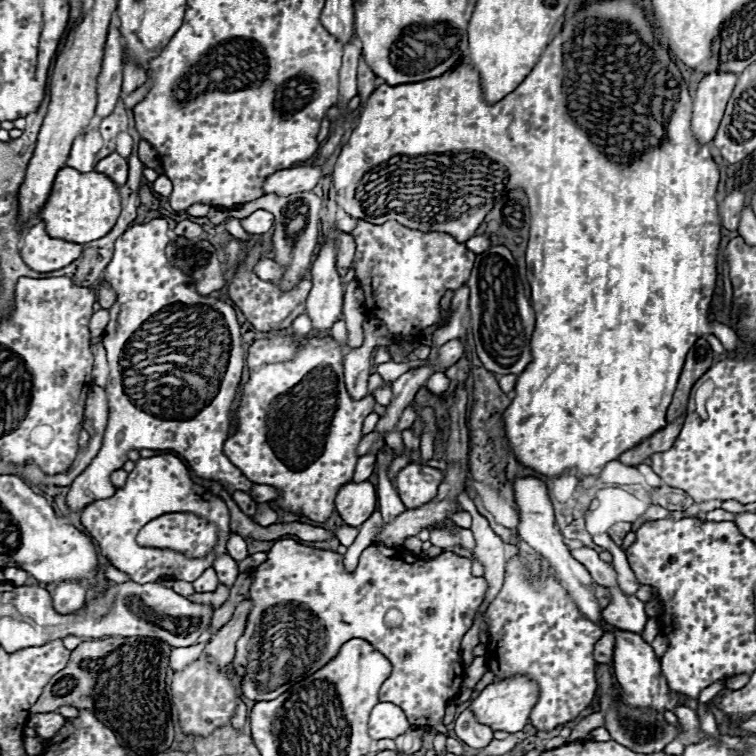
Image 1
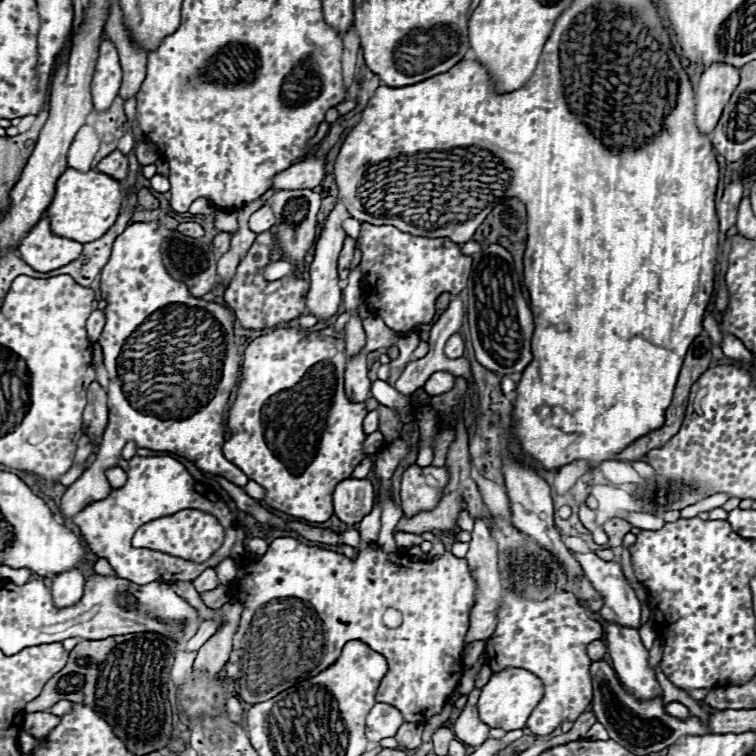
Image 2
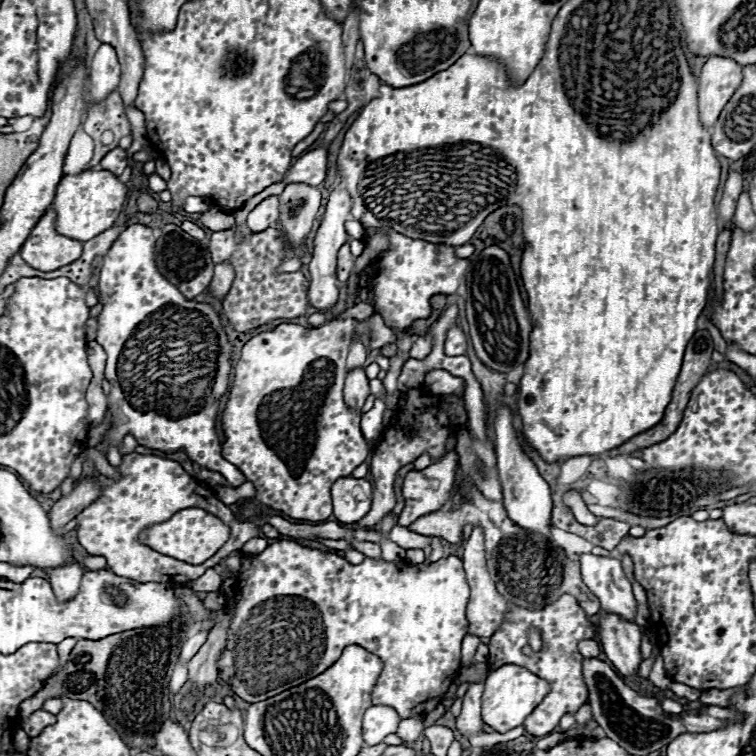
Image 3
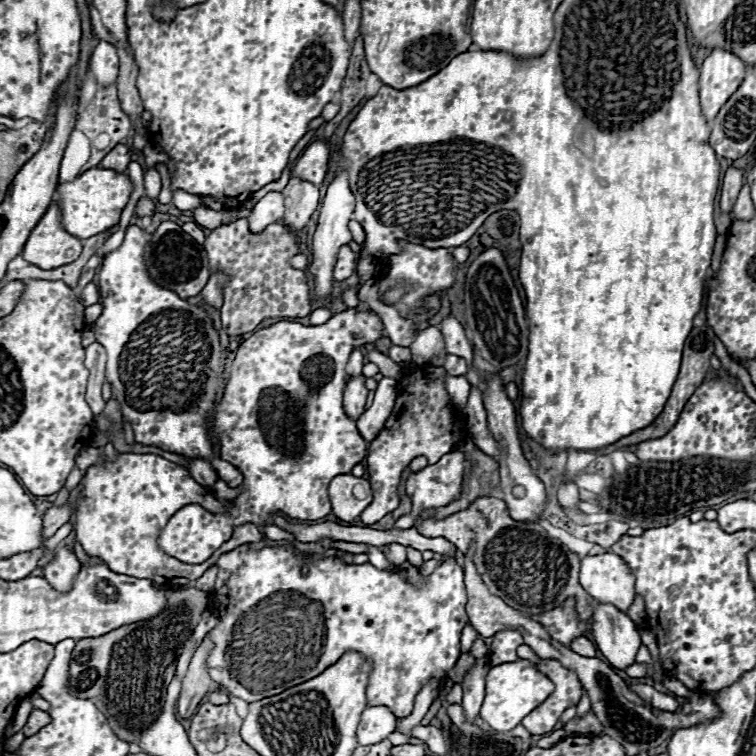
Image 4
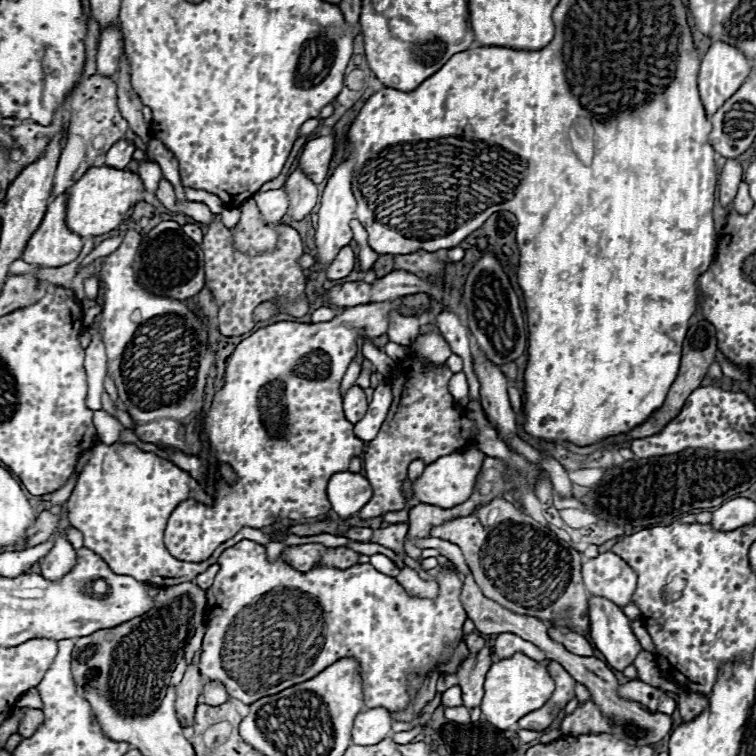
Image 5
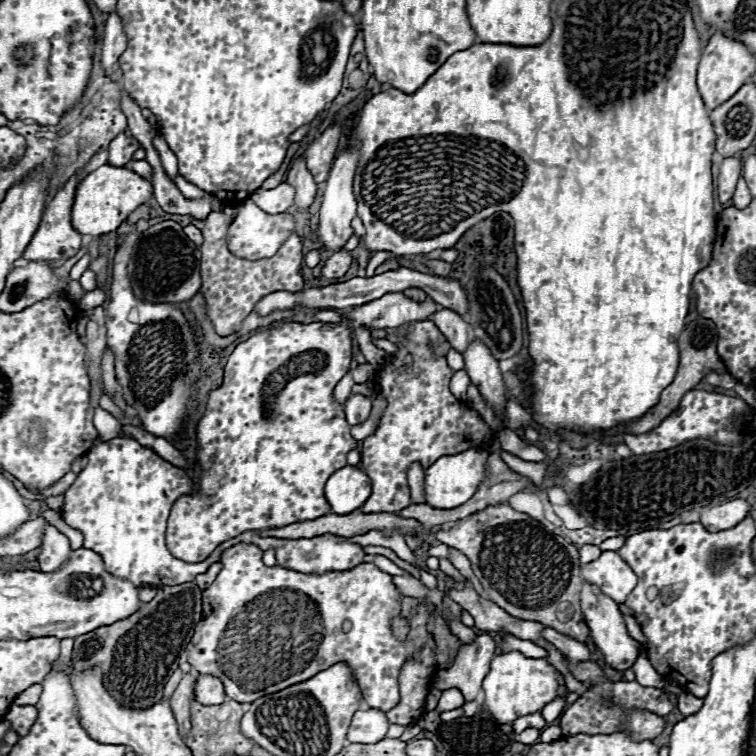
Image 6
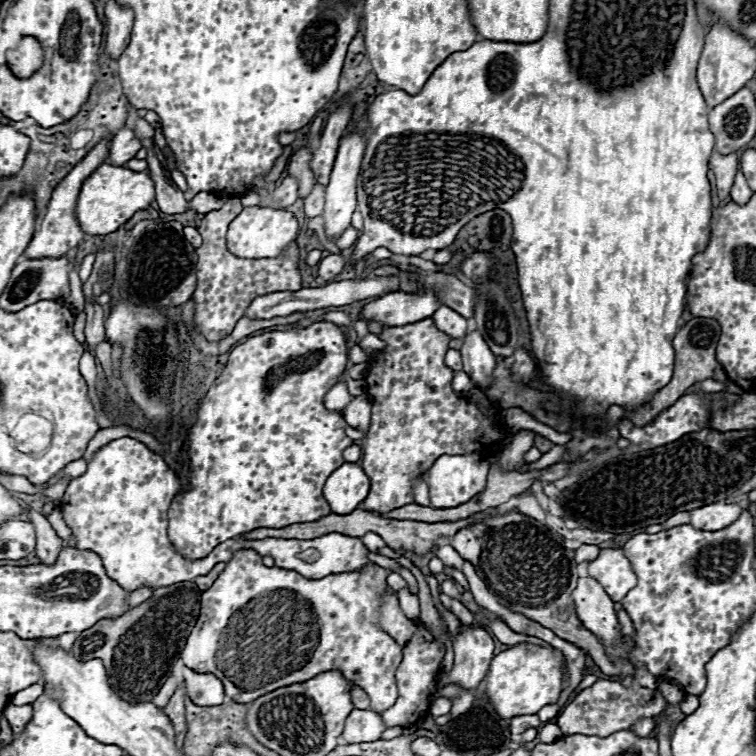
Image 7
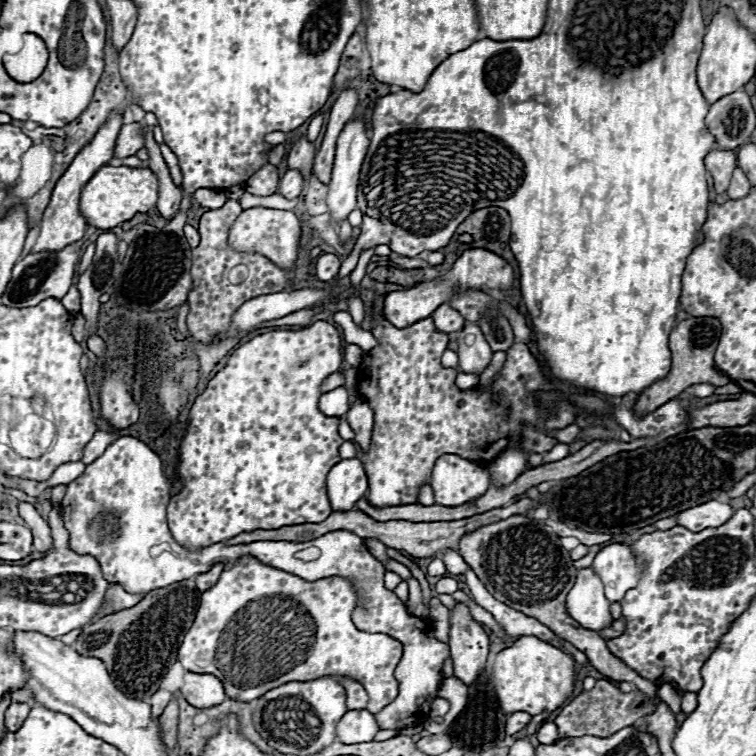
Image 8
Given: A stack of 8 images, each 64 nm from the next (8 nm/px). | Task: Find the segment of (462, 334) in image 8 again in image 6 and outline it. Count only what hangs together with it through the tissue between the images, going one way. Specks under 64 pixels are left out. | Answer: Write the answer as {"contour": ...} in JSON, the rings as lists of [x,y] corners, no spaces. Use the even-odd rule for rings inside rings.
{"contour":[[[474,338],[464,350],[464,368],[472,384],[478,386],[486,402],[504,420],[506,398],[504,398],[502,372],[498,368],[498,360],[492,358],[492,354],[488,354],[488,348],[478,338]]]}

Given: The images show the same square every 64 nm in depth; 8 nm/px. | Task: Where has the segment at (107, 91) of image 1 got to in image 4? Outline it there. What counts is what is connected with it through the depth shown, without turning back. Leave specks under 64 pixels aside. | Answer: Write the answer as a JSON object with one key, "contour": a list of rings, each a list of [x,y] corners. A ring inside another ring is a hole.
{"contour":[[[102,40],[94,54],[92,54],[92,74],[96,78],[98,84],[108,86],[116,82],[118,76],[118,54],[116,54],[116,46],[112,42]]]}

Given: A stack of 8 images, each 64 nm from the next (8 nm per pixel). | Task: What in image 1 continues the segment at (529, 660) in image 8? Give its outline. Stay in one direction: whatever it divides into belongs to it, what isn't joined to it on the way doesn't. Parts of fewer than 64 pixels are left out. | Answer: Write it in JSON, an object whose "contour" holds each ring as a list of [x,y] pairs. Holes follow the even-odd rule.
{"contour":[[[516,674],[504,680],[494,680],[492,684],[488,684],[480,696],[472,702],[472,712],[476,716],[476,720],[480,724],[490,726],[492,730],[504,730],[504,732],[520,732],[524,730],[524,726],[528,724],[528,716],[532,712],[532,706],[538,702],[540,690],[536,686],[536,682],[532,682],[528,676],[524,674]]]}

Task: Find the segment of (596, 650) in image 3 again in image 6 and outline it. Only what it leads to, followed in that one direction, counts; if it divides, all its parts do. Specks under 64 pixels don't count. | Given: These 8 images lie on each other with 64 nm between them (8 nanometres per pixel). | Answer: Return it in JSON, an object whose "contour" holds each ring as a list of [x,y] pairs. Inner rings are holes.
{"contour":[[[544,628],[540,634],[542,634],[548,642],[552,642],[552,644],[570,660],[570,664],[584,662],[584,660],[590,658],[588,646],[582,644],[582,642],[578,642],[578,640],[574,640],[574,638],[570,638],[570,636],[558,634],[558,632],[552,630],[552,628]]]}

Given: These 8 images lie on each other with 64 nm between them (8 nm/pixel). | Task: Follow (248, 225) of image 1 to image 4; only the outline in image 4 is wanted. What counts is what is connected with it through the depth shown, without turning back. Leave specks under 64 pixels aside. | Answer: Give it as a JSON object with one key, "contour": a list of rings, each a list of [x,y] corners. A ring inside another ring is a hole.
{"contour":[[[268,192],[264,198],[260,198],[260,202],[254,206],[248,222],[250,222],[250,230],[258,232],[264,230],[266,226],[280,222],[280,218],[284,216],[284,196],[282,192]]]}

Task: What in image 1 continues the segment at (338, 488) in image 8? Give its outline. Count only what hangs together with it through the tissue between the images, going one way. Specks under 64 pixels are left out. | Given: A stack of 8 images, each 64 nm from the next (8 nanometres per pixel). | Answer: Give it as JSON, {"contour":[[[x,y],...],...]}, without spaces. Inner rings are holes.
{"contour":[[[348,482],[336,494],[336,510],[348,526],[360,526],[376,510],[376,490],[364,482]]]}

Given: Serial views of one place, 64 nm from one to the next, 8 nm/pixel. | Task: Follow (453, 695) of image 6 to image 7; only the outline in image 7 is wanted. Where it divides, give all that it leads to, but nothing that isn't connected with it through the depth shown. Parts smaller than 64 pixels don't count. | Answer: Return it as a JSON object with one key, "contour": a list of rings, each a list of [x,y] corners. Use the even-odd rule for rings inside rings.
{"contour":[[[436,698],[436,702],[430,706],[430,714],[436,718],[436,716],[444,716],[448,714],[452,708],[452,702],[448,698]]]}

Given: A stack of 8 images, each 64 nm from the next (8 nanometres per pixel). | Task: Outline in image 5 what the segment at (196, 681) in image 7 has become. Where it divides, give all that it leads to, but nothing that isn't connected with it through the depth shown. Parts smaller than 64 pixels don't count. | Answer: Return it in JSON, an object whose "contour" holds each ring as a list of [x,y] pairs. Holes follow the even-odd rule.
{"contour":[[[208,680],[204,684],[204,690],[202,690],[202,702],[208,704],[208,706],[218,706],[218,704],[224,704],[228,700],[228,694],[224,690],[224,684],[222,682],[216,682],[216,680]]]}

